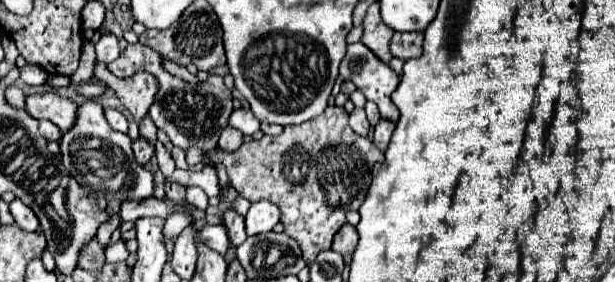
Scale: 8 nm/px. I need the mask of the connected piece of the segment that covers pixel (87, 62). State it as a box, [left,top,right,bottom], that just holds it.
[71,42,95,85]

